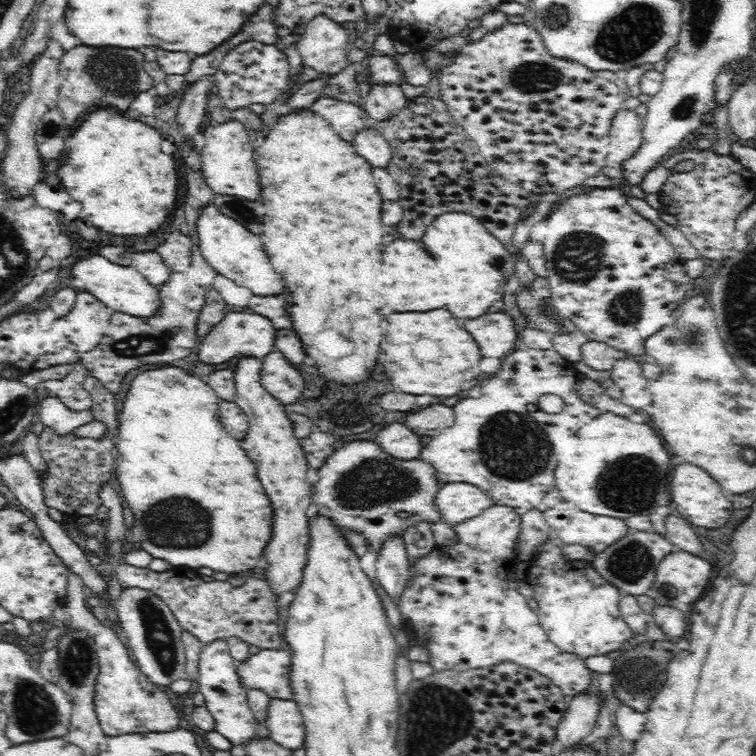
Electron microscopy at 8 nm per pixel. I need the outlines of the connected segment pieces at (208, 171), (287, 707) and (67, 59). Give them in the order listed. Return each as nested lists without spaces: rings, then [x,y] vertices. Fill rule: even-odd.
[[[226,117],[222,122],[202,126],[200,134],[204,144],[200,146],[200,162],[197,162],[197,165],[203,182],[211,192],[258,199],[259,182],[253,159],[254,148],[250,144],[244,125],[236,119]]]
[[[269,698],[262,723],[271,742],[290,750],[300,747],[303,739],[301,717],[291,699]]]
[[[74,46],[60,56],[58,65],[57,104],[62,118],[68,124],[74,124],[79,112],[88,106],[98,104],[116,104],[126,108],[134,94],[142,90],[151,90],[152,79],[142,68],[142,54],[128,48],[84,48]]]

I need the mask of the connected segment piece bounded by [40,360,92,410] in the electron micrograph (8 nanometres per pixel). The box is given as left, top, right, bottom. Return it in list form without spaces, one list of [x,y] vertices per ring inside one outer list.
[[[78,360],[70,365],[70,370],[59,379],[46,380],[40,384],[59,398],[66,406],[74,410],[88,410],[91,407],[90,397],[80,388],[79,382],[87,374],[83,364]]]

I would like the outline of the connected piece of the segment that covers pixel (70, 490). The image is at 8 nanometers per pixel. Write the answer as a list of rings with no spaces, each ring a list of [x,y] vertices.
[[[104,418],[102,425],[104,431],[98,437],[54,437],[46,430],[37,437],[38,447],[49,469],[49,476],[43,483],[43,501],[48,507],[56,508],[70,516],[86,516],[94,514],[103,504],[99,493],[106,484],[111,483],[116,419]]]

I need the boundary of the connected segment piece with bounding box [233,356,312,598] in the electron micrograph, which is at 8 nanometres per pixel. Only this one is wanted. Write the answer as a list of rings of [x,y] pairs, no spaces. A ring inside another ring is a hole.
[[[240,357],[235,370],[233,403],[246,414],[248,421],[246,434],[239,441],[240,449],[253,464],[256,479],[271,507],[270,532],[260,550],[264,560],[260,574],[267,592],[277,598],[282,592],[294,590],[299,583],[303,560],[306,558],[306,510],[311,501],[312,489],[305,480],[308,468],[298,447],[298,439],[293,434],[292,422],[286,417],[284,405],[268,396],[257,381],[259,366],[258,357]]]

